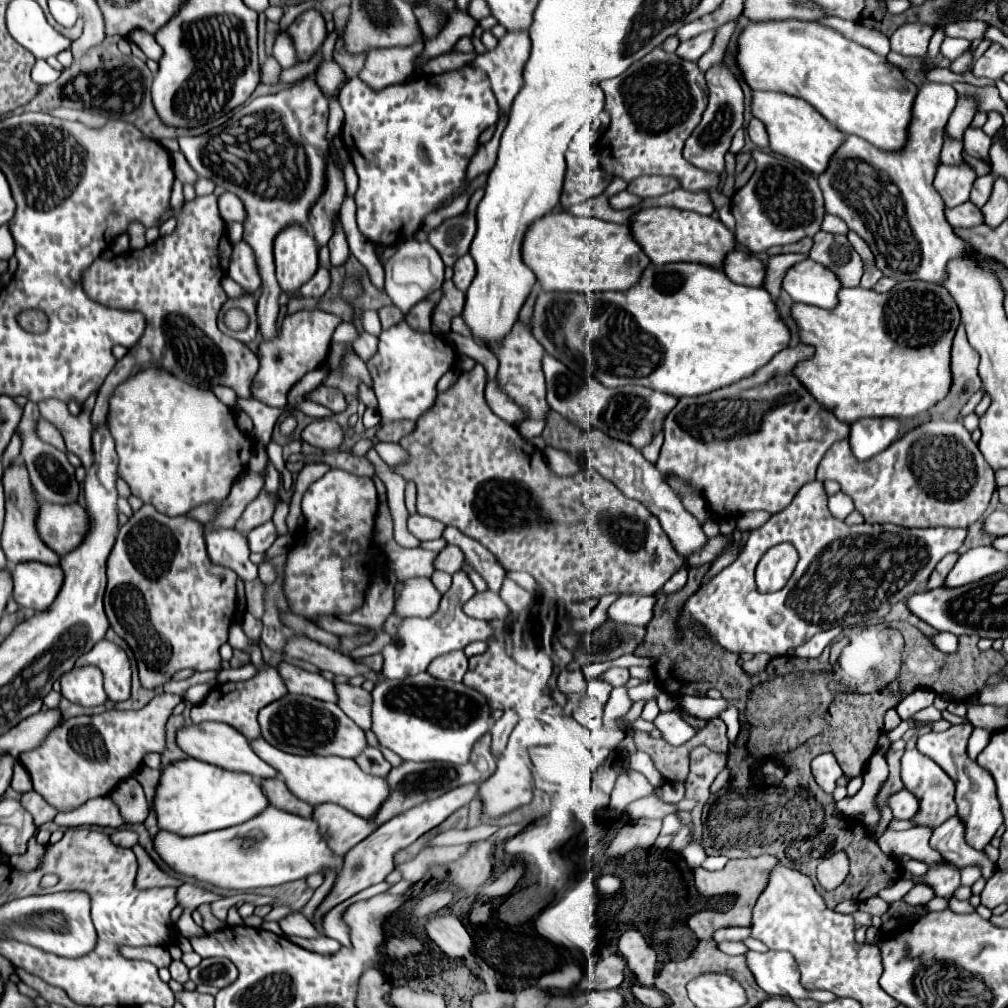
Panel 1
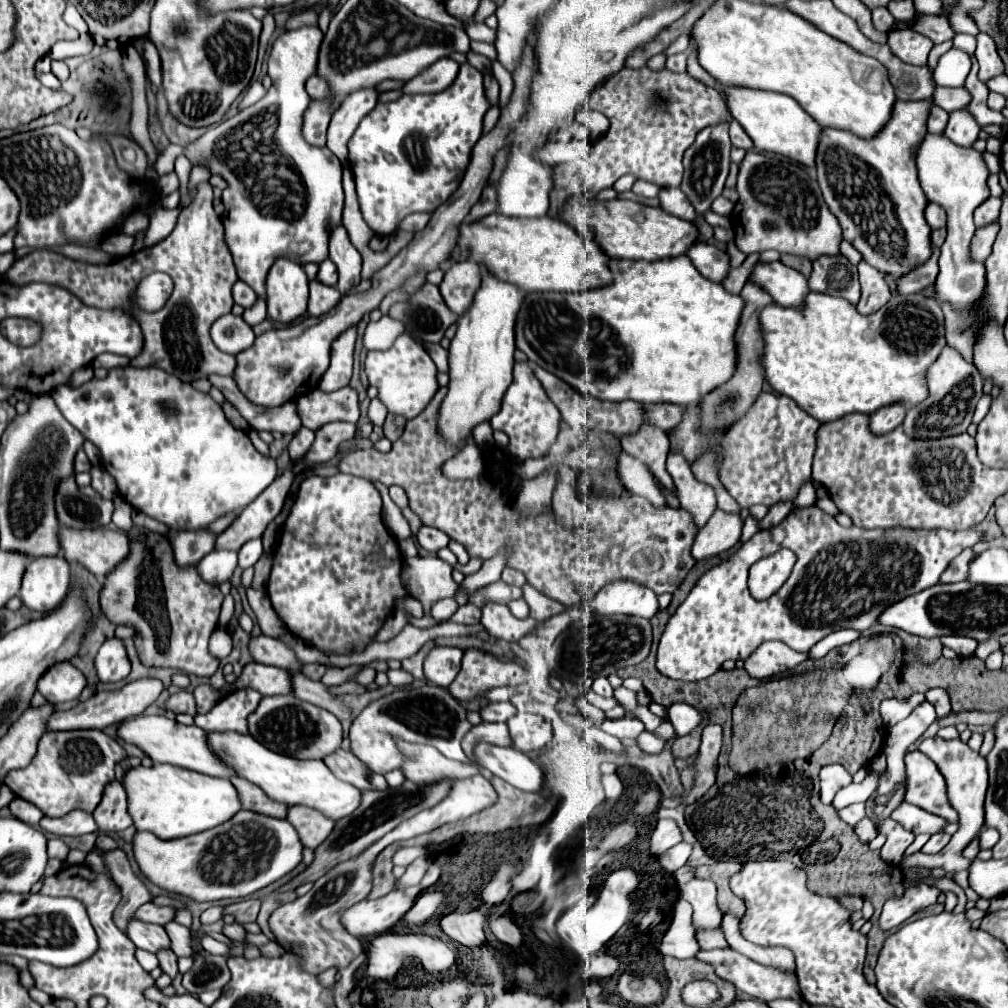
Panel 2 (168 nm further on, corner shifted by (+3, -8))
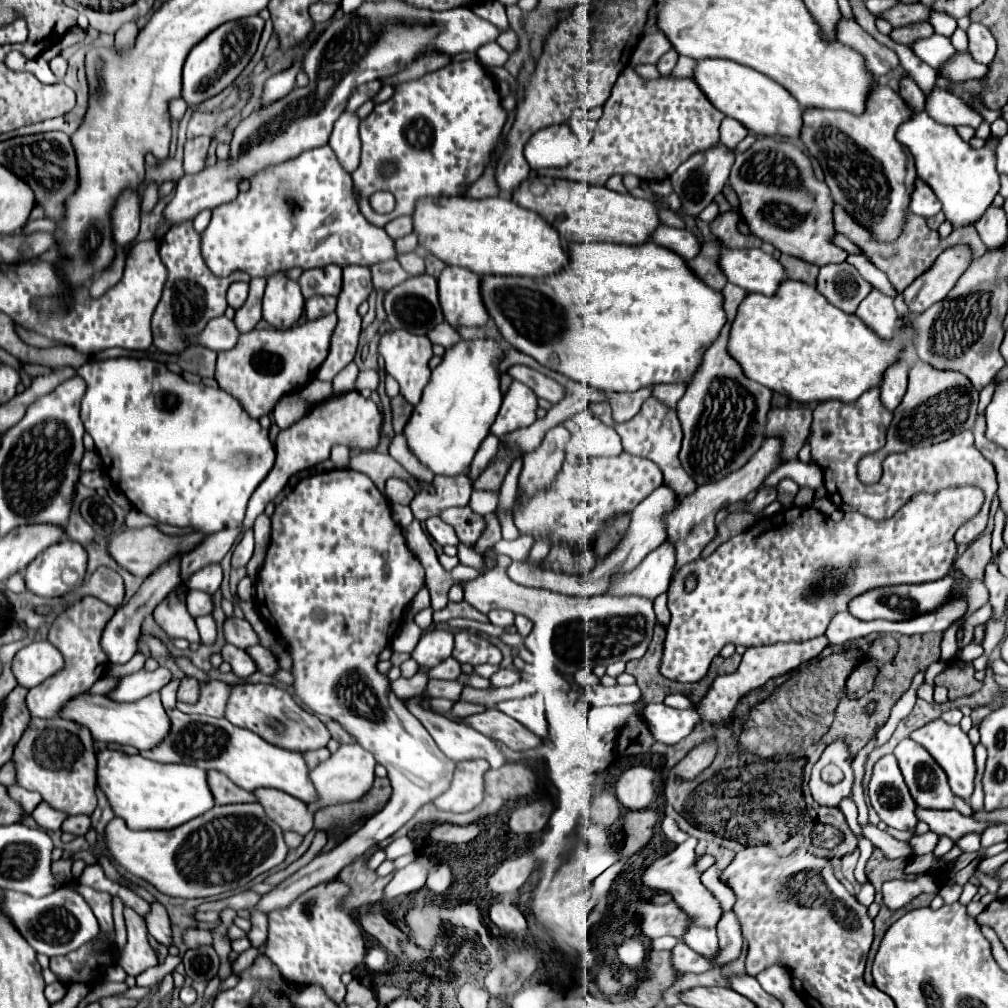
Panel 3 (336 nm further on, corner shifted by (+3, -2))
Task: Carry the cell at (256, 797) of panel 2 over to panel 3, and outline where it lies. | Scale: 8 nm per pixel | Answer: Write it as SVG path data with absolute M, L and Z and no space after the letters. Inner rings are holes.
M210 770L210 788L214 790L214 798L218 804L238 804L238 802L258 802L254 792L242 790L236 786L226 774L218 770Z

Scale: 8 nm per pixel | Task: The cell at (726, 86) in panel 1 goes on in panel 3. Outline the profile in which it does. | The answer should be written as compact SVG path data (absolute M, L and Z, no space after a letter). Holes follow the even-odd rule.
M718 142L716 146L708 148L708 150L700 150L696 154L692 154L672 176L672 186L674 186L674 192L682 198L684 202L684 210L686 214L690 216L698 216L712 200L718 192L722 192L724 184L728 182L728 176L730 176L730 168L734 164L734 154L728 146L724 146L722 142Z

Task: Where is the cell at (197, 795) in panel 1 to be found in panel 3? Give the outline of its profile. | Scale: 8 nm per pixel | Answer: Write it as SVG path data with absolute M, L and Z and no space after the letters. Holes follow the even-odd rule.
M104 750L98 754L98 784L104 790L108 802L112 804L116 816L126 820L126 824L132 830L172 830L196 816L202 816L204 812L212 810L216 806L214 794L208 784L206 770L200 770L198 766L188 764L160 764L148 758L128 756L118 750Z

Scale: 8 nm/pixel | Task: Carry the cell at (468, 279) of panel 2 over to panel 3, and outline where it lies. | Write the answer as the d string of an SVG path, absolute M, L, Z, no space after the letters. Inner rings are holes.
M446 266L438 278L438 296L450 326L486 326L480 274L462 266Z

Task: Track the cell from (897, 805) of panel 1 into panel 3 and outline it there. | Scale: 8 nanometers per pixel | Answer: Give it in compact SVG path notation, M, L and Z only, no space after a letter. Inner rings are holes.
M916 808L916 818L920 822L926 822L932 832L944 834L952 840L960 838L966 832L982 832L988 824L980 824L972 820L970 816L962 816L958 810L928 810L928 808Z

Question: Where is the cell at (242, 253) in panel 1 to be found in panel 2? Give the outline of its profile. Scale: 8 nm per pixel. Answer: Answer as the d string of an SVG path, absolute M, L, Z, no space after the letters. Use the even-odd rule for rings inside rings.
M238 280L238 282L234 284L234 288L232 288L232 296L234 296L234 302L240 304L242 308L250 308L250 306L256 302L254 290L252 290L248 284L240 282L240 280Z

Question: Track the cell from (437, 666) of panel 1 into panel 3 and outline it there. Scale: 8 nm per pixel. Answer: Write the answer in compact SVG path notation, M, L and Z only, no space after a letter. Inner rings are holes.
M432 630L420 638L420 642L412 652L412 658L420 666L432 668L450 658L452 650L454 650L454 634L448 630Z

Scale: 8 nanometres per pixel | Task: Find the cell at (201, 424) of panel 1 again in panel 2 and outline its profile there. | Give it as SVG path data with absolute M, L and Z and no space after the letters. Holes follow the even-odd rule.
M116 366L116 368L110 368L108 370L108 376L106 378L92 378L90 382L70 390L68 386L62 386L62 388L56 388L54 392L50 392L50 396L56 400L58 408L62 410L64 418L86 438L90 440L98 450L100 450L100 462L102 462L102 468L116 480L116 486L118 486L118 494L128 502L132 504L136 510L148 514L150 518L166 524L168 528L172 530L198 530L198 528L206 528L208 524L212 524L214 520L230 514L230 512L242 512L264 488L268 488L274 478L278 476L278 470L276 470L276 462L268 456L262 456L250 442L248 434L234 428L220 404L210 396L210 394L204 394L204 392L198 392L194 390L190 384L182 384L182 380L178 380L176 376L170 376L166 372L162 372L160 368L130 368L130 366Z

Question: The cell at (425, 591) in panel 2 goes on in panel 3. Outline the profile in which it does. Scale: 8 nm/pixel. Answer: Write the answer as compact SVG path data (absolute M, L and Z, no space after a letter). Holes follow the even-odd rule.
M500 556L500 564L466 582L456 582L464 590L464 600L472 604L482 614L488 614L492 608L506 608L514 614L524 614L534 622L534 626L548 626L552 628L558 640L556 646L556 668L564 676L576 674L582 666L608 666L612 662L628 662L634 658L642 658L648 650L652 640L652 628L656 624L656 616L652 610L652 600L646 598L610 598L610 596L594 596L594 598L580 598L580 596L562 596L550 590L526 588L512 582L506 574L506 566L512 562L506 556Z

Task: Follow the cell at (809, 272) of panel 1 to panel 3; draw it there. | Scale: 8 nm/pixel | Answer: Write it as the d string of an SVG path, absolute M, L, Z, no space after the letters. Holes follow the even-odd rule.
M722 248L720 268L728 282L746 288L748 292L760 292L774 296L780 284L786 280L786 268L772 254L758 248L754 250L728 250Z

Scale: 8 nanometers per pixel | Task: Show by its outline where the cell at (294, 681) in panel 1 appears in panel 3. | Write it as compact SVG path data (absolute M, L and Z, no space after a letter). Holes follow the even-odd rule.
M226 644L226 646L222 648L222 656L224 656L226 662L230 662L232 672L234 672L238 678L242 678L242 680L246 680L246 678L250 678L254 672L258 672L256 662L246 654L246 650L240 650L240 648L232 646L232 644Z

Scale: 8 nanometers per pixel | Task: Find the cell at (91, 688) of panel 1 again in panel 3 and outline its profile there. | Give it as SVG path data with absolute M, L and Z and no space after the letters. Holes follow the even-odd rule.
M32 642L12 660L12 672L20 686L34 688L64 668L64 656L50 642Z

